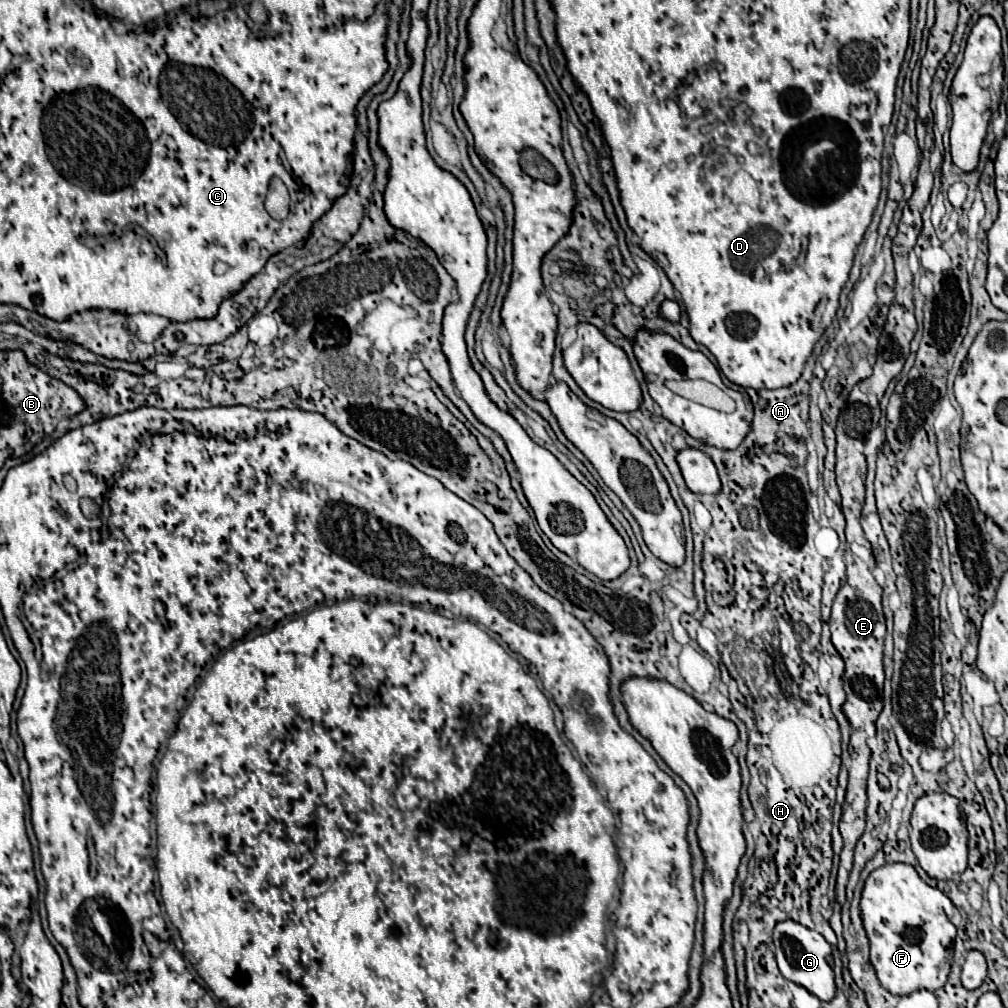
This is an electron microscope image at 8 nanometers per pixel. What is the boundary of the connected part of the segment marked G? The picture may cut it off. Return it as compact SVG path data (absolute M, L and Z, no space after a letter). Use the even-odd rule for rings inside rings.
M784 919L774 925L772 943L774 943L774 957L778 961L780 973L788 981L806 987L810 993L814 993L822 1001L830 1001L830 997L834 997L836 985L834 985L834 971L832 971L832 967L834 967L832 947L820 933L816 933L792 919Z

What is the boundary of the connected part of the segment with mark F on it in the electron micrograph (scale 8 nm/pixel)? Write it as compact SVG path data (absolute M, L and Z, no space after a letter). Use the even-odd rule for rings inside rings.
M882 865L868 875L860 897L860 915L866 937L870 941L870 963L876 969L878 981L886 991L892 995L908 995L918 989L936 991L946 983L952 961L952 943L956 937L956 927L952 923L954 911L956 907L952 901L940 889L926 885L912 865Z

